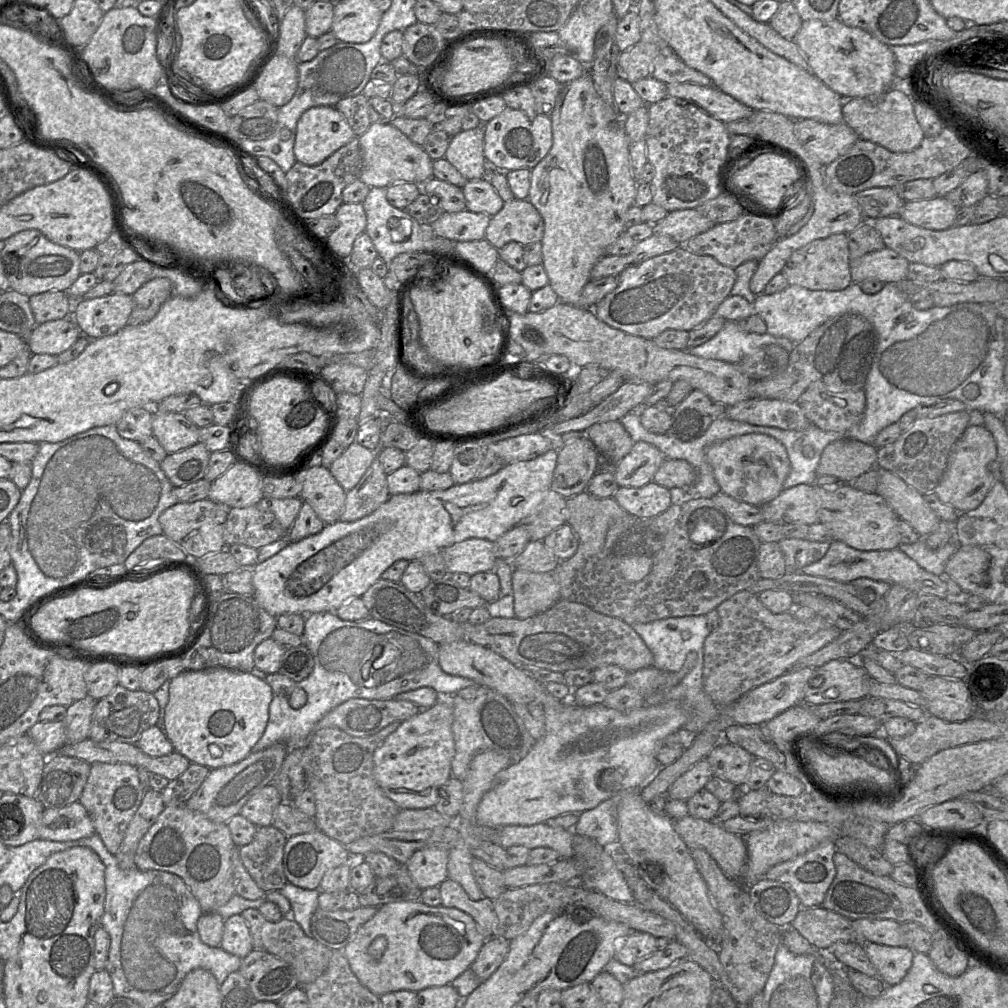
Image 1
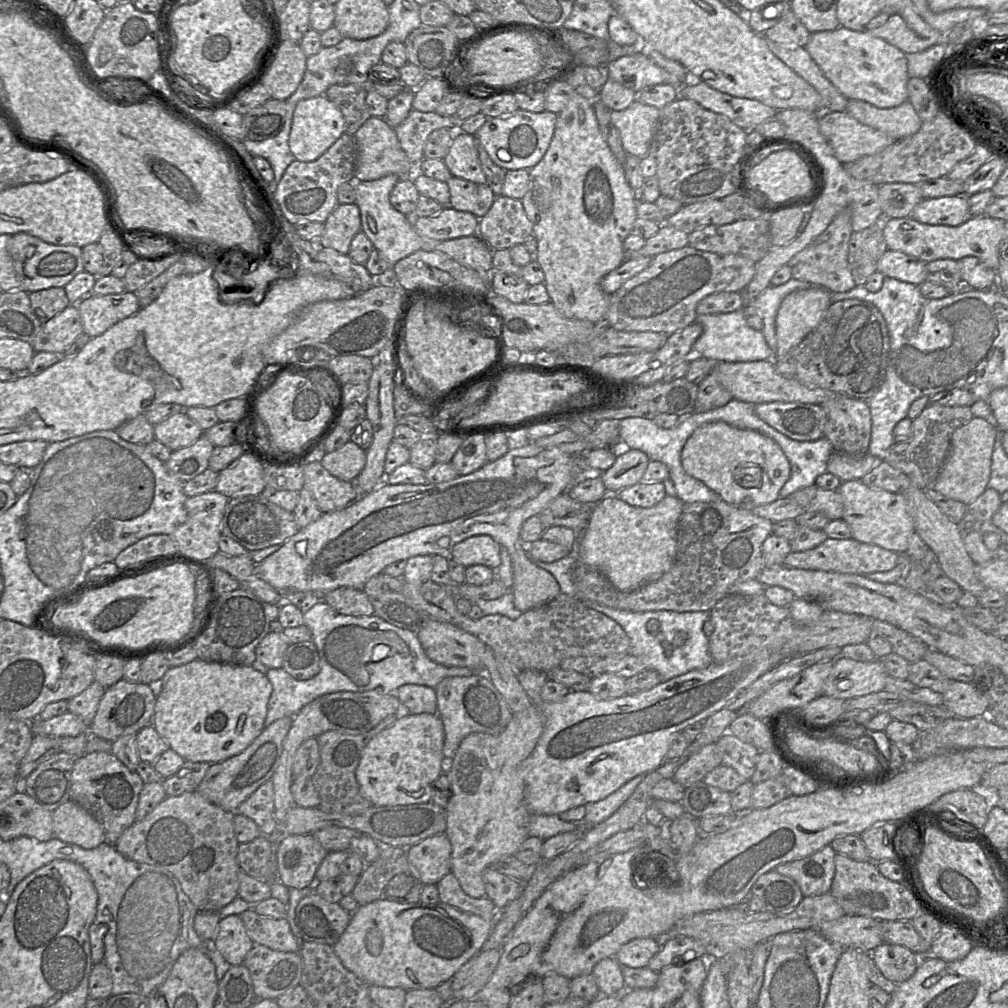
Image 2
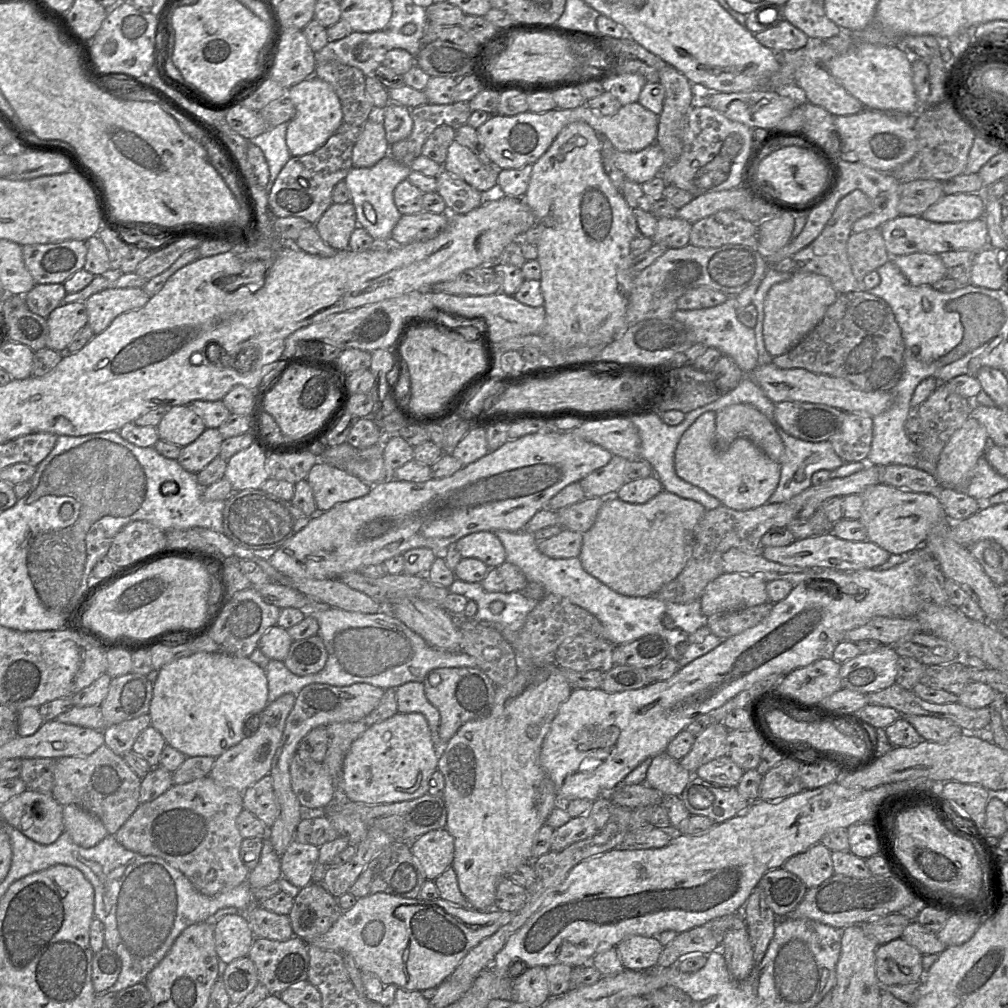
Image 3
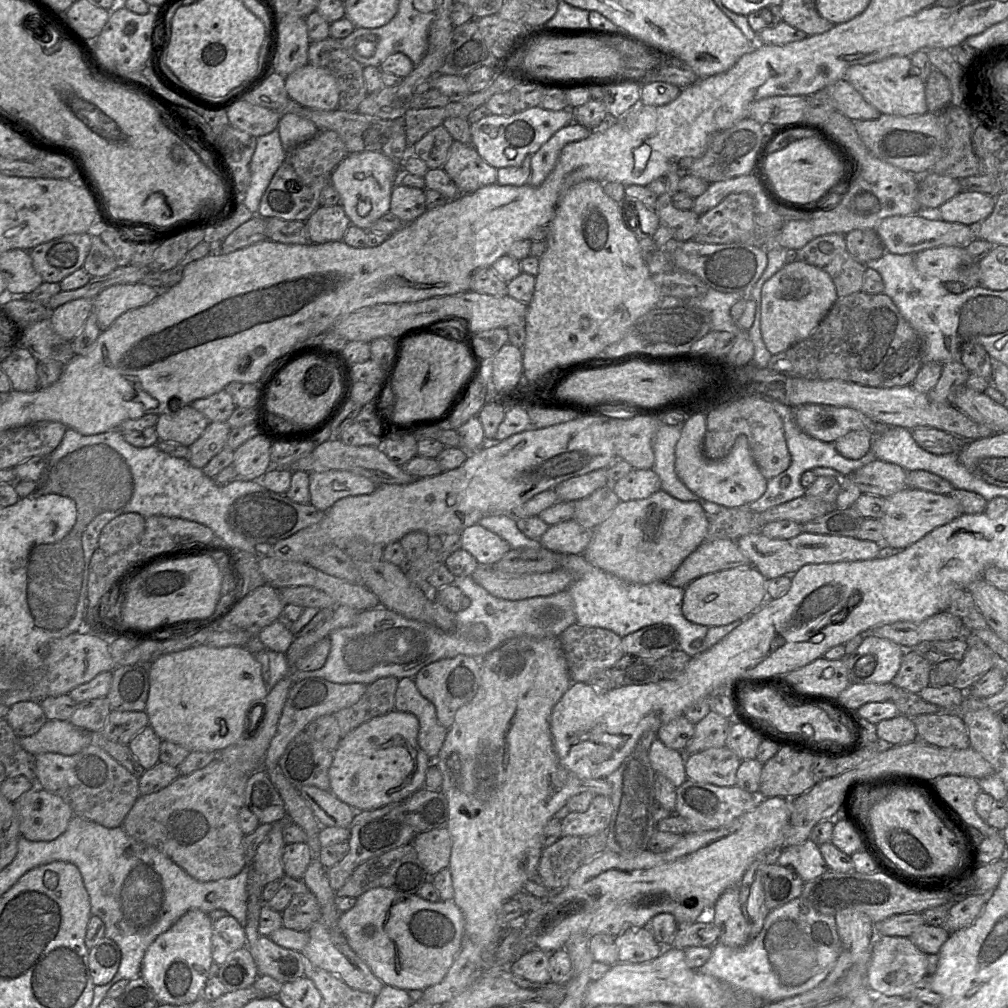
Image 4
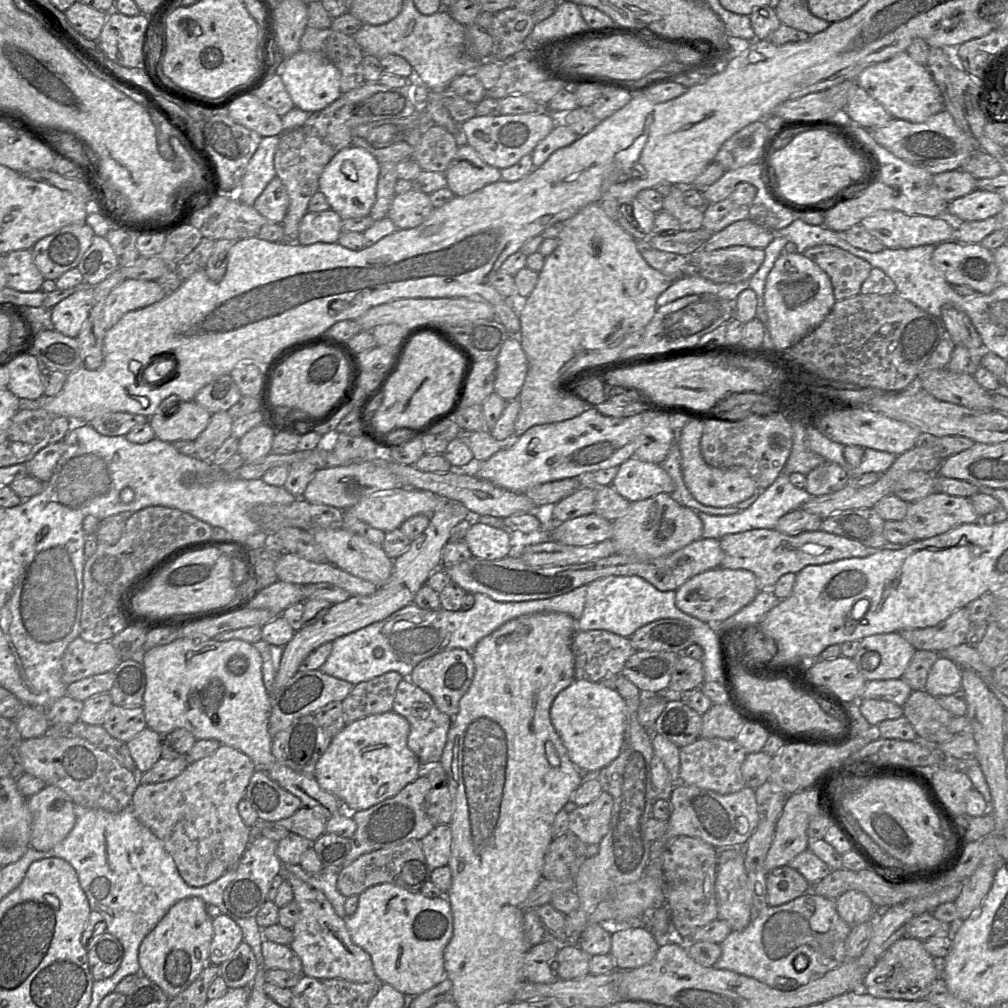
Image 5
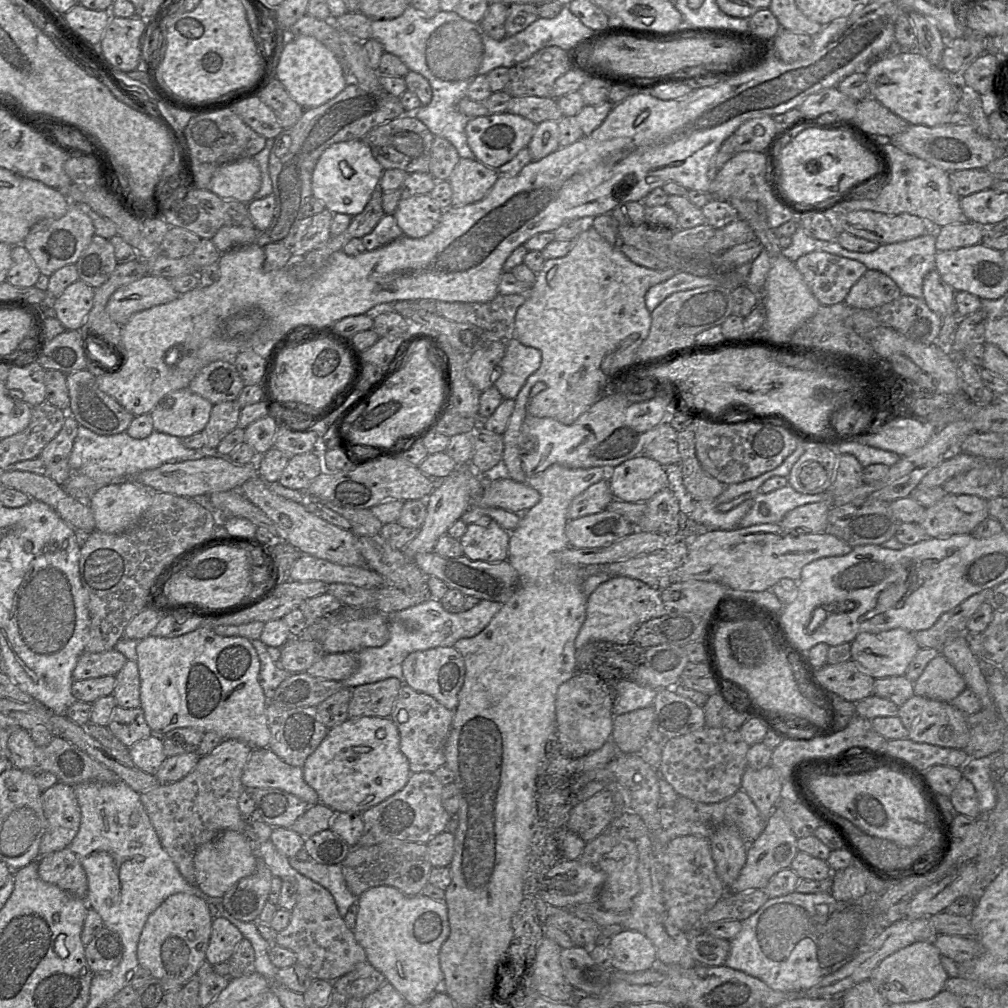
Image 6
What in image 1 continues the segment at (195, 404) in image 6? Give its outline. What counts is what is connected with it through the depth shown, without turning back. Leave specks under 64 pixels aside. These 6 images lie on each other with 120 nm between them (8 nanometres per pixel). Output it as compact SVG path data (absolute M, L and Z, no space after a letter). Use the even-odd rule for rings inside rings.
M153 408L152 433L168 454L199 442L199 428L182 412L158 413Z

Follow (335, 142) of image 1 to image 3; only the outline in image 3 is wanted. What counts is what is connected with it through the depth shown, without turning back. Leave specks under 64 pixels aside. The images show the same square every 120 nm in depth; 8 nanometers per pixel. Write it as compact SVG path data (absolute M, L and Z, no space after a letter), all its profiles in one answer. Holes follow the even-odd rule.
M314 75L287 89L287 96L296 108L296 114L288 122L286 130L286 145L289 152L291 156L312 153L324 145L342 124L340 100L330 84Z

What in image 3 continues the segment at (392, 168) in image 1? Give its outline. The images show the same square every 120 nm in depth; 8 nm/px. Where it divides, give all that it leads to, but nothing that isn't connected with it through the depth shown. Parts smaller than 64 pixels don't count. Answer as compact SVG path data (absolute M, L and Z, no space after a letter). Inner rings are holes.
M380 116L368 118L352 150L352 166L368 168L389 154L390 145Z

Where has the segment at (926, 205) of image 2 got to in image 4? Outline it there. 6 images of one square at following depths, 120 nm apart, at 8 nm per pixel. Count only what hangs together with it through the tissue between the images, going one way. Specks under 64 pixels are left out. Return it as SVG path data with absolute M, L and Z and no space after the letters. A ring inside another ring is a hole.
M960 191L942 204L934 214L950 223L980 224L993 212L995 197L980 192Z

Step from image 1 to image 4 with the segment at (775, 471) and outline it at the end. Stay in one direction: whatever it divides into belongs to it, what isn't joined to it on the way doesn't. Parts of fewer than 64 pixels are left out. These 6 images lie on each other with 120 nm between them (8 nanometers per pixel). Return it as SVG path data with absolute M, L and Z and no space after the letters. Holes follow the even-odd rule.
M700 410L697 414L687 416L675 448L676 474L687 488L707 501L726 508L748 506L748 504L759 499L765 493L768 480L761 474L755 463L749 450L747 438L744 435L736 438L730 453L725 458L713 461L705 457L703 453L703 442L706 433L707 412L707 410Z

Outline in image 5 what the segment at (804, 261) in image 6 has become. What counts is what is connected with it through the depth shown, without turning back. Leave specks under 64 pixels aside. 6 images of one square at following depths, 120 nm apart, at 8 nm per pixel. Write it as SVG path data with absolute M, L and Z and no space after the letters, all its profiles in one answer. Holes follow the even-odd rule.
M817 245L803 255L827 273L836 301L858 295L872 269L867 261L833 245Z

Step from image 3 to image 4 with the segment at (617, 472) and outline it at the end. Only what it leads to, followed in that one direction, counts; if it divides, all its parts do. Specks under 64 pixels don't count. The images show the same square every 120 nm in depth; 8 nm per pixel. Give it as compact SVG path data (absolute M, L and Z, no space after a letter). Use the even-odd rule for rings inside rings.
M601 468L565 480L556 485L554 491L560 501L576 501L585 498L607 484L609 484L608 468Z

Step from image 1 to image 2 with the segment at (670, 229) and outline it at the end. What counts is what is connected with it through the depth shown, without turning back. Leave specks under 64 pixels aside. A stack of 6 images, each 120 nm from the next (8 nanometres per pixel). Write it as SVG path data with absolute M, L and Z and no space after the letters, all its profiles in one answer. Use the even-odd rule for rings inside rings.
M710 199L683 205L678 212L667 217L664 223L690 234L708 225L724 225L735 220L735 214L725 207L721 199Z

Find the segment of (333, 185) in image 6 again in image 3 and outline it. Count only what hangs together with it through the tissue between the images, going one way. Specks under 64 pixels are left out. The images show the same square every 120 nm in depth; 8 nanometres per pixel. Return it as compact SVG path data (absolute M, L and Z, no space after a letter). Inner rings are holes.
M387 154L375 165L368 168L352 167L344 179L351 194L351 203L355 208L356 220L373 239L390 240L392 230L402 216L397 210L393 192L401 181L407 179L412 170Z

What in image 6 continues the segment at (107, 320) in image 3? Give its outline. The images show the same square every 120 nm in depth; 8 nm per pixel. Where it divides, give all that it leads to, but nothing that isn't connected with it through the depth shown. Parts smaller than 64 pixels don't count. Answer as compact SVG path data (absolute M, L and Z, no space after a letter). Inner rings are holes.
M145 275L119 288L107 303L107 314L112 321L124 326L136 313L169 303L179 296L169 279Z

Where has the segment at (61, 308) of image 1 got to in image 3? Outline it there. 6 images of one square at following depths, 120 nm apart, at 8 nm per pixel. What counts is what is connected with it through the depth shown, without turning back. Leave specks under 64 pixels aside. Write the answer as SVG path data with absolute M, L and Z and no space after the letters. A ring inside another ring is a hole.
M63 283L36 284L24 295L29 310L47 318L67 294Z

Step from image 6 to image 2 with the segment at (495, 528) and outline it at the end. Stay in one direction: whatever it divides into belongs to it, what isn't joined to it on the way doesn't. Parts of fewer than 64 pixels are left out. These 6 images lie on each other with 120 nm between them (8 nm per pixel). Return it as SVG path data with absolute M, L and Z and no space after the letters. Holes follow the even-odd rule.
M475 535L455 544L449 559L469 567L483 565L496 570L501 564L501 545L489 535Z

